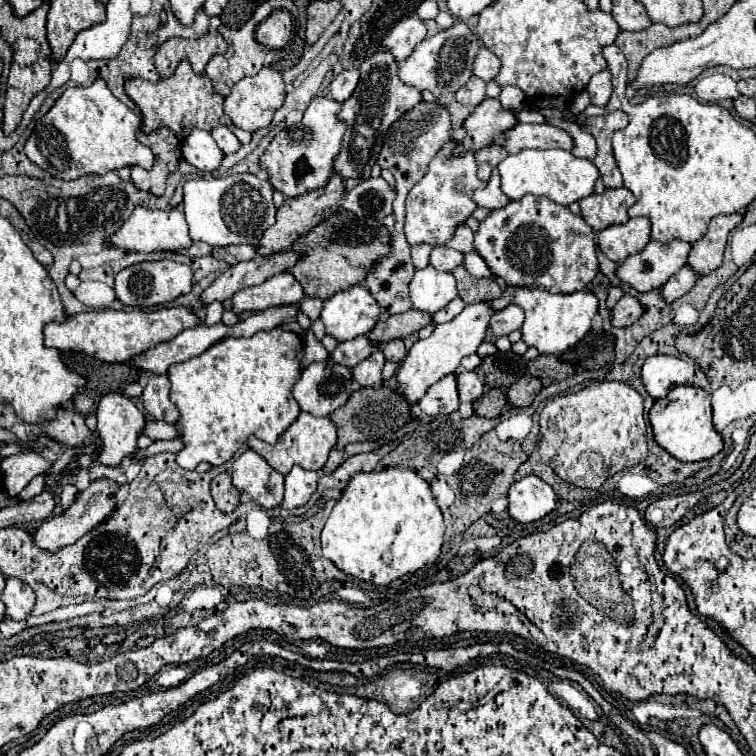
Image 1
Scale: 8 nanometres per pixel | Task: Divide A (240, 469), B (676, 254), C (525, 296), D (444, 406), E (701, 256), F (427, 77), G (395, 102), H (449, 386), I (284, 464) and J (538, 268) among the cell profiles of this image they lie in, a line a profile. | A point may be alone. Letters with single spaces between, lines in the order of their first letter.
A
B
C
D H
E
F
G
I
J

